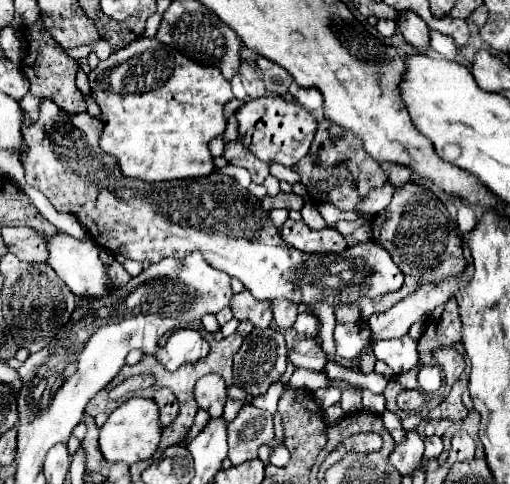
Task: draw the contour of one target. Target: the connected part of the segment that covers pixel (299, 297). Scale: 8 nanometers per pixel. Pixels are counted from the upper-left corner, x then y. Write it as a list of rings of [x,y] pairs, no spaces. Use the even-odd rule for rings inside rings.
[[[44,100],[40,106],[40,118],[36,122],[24,120],[22,134],[26,140],[26,152],[22,164],[26,170],[26,182],[38,188],[58,212],[68,212],[78,218],[86,228],[90,238],[94,238],[102,248],[110,248],[114,254],[124,254],[124,258],[138,262],[160,262],[162,258],[176,258],[192,254],[194,250],[202,252],[204,260],[212,266],[224,270],[232,278],[238,278],[246,290],[252,292],[258,300],[286,298],[296,304],[354,304],[360,298],[380,298],[384,294],[396,292],[402,288],[404,276],[400,268],[392,262],[390,254],[376,242],[356,244],[346,248],[340,254],[304,254],[290,248],[278,234],[278,228],[272,226],[268,212],[258,204],[258,198],[250,196],[246,188],[234,182],[222,172],[212,172],[204,178],[190,180],[166,180],[158,184],[146,184],[142,180],[126,180],[120,174],[120,168],[114,156],[98,148],[102,134],[100,120],[84,114],[62,112],[54,102]]]

